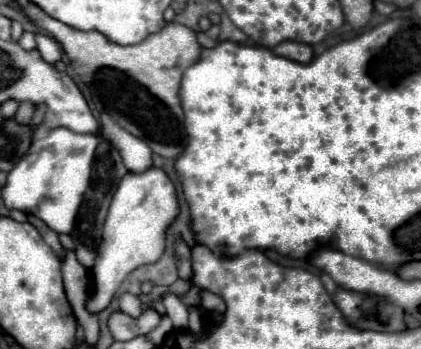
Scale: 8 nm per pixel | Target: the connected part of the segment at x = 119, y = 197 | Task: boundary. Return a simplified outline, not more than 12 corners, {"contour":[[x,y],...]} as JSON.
{"contour":[[162,168],[128,172],[92,268],[90,312],[166,250],[178,194]]}

